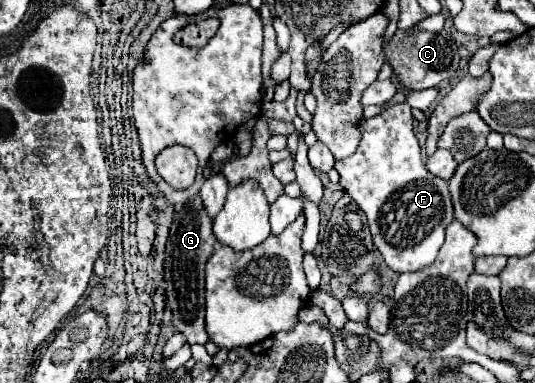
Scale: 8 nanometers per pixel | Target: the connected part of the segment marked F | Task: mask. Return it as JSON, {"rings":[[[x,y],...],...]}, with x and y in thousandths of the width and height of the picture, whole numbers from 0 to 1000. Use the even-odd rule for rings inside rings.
{"rings":[[[744,269],[677,316],[673,337],[677,368],[665,399],[624,431],[636,452],[636,483],[684,556],[699,640],[733,708],[800,697],[830,634],[830,598],[849,572],[849,551],[837,478],[796,446],[774,352],[770,285],[763,269]]]}

